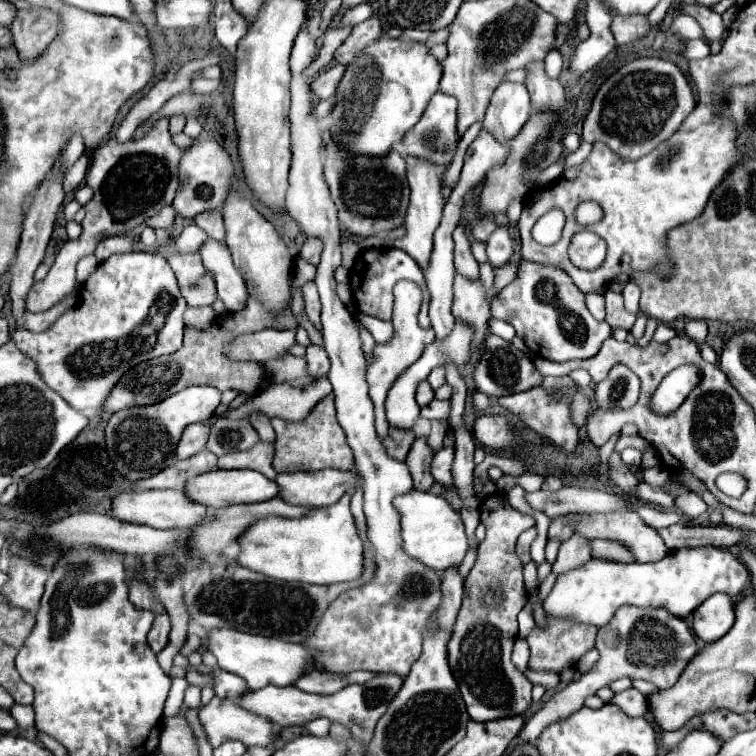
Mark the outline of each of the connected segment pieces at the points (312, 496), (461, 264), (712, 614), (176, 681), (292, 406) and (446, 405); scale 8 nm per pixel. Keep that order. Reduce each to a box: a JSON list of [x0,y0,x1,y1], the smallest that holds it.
[[276,471,360,507],[454,223,478,279],[694,593,734,643],[164,677,188,715],[224,377,332,421],[420,399,450,421]]

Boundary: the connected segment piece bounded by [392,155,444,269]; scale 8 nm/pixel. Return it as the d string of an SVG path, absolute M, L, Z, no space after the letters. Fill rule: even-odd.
M412 155L406 157L406 179L408 185L412 189L410 193L410 207L408 207L408 215L406 215L406 237L396 241L392 247L404 249L406 253L410 253L416 263L426 269L430 255L432 255L432 235L440 223L440 215L442 215L442 207L444 207L444 199L440 195L440 173L438 173L438 165L434 165L428 159L416 159Z

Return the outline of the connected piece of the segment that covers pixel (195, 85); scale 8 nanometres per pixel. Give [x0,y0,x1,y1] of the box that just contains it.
[190,79,220,95]

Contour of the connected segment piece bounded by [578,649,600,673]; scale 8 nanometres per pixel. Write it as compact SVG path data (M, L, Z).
M592 649L592 651L588 651L580 661L578 661L578 671L582 671L582 673L586 673L596 661L598 661L598 651L596 649Z

